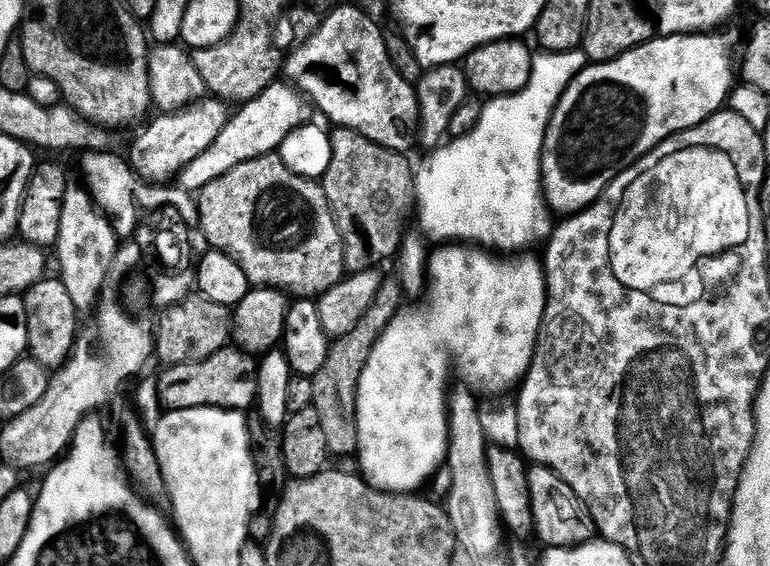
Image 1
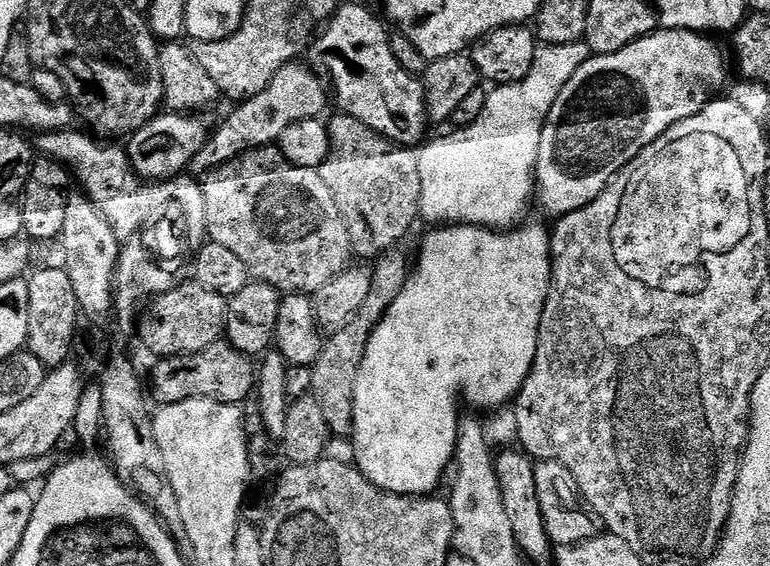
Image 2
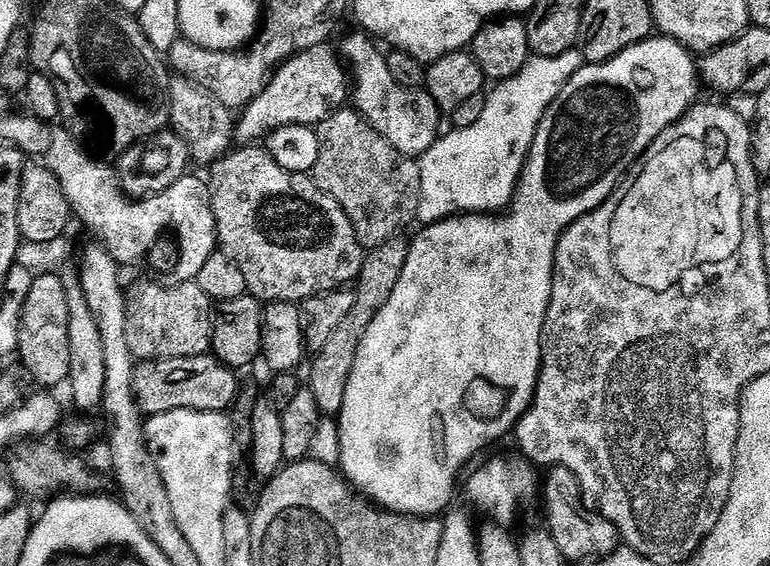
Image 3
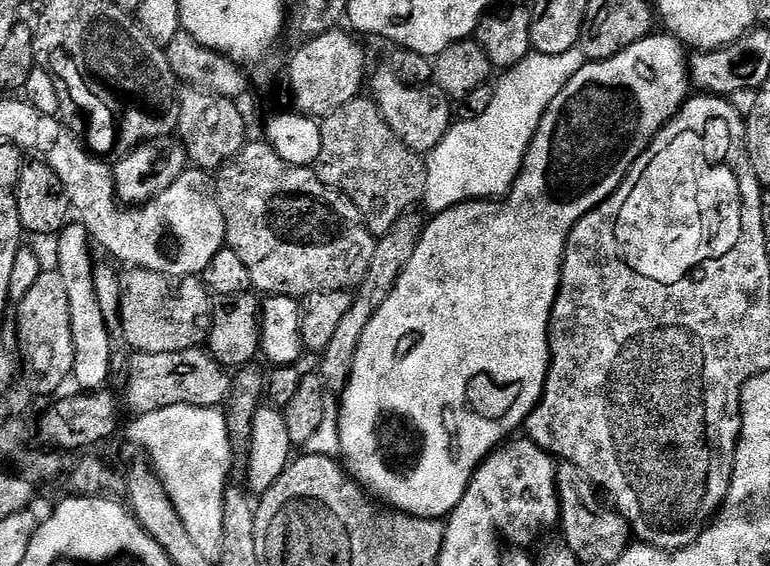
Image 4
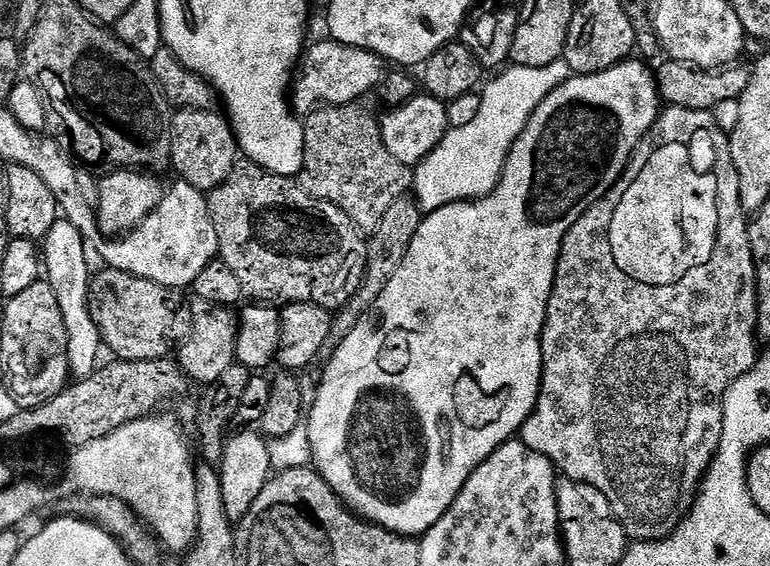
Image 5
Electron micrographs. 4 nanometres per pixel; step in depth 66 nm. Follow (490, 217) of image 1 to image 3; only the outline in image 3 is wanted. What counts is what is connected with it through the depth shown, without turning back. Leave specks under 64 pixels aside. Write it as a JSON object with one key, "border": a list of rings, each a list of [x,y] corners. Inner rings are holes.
{"border":[[[573,50],[563,52],[557,56],[533,55],[514,74],[514,78],[499,81],[493,91],[489,91],[486,110],[482,118],[475,122],[474,126],[466,129],[457,128],[440,139],[429,152],[419,157],[420,177],[422,178],[422,190],[420,191],[420,211],[418,220],[421,225],[427,226],[436,223],[437,220],[447,220],[450,216],[461,214],[496,214],[507,209],[512,204],[525,164],[528,163],[528,154],[532,151],[532,143],[536,137],[536,131],[540,129],[542,118],[551,106],[562,94],[562,90],[574,78],[574,74],[584,67],[586,61],[583,51]]]}

